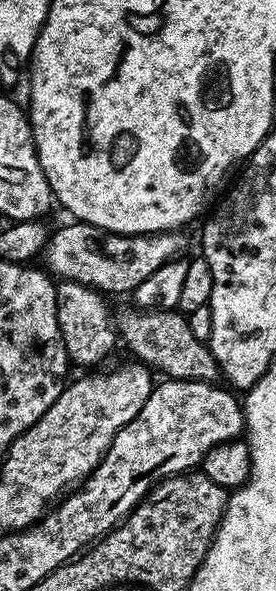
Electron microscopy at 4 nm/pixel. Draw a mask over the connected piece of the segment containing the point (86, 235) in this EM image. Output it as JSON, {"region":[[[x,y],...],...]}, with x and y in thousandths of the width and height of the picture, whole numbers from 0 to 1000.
{"region":[[[254,372],[243,377],[199,387],[167,409],[163,455],[199,472],[286,477],[384,501],[482,499],[486,489],[572,453],[674,430],[674,403],[659,398],[670,394],[656,387],[594,389],[580,396],[424,396],[315,376]]]}

